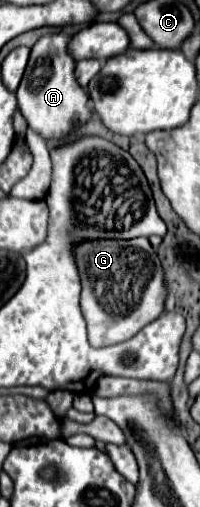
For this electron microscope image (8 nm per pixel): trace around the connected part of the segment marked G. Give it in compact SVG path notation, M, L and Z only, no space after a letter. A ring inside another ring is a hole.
M149 239L81 241L73 249L73 257L81 277L81 311L87 321L91 347L107 347L127 341L163 313L163 269Z

